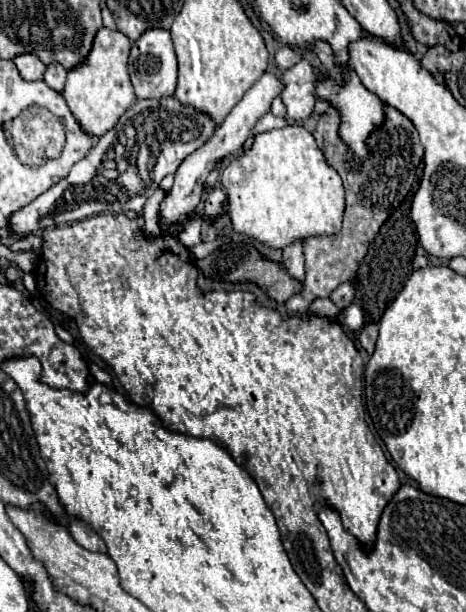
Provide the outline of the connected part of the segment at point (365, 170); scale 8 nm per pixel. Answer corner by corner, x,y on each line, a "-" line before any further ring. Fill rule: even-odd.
330,105
318,119
314,139
318,147
324,151
326,161
340,173
346,187
346,211
342,231
338,235
332,235
332,239
318,239
314,243
304,243
304,255
306,255
304,291
286,301
286,309
290,315
306,313
314,299
330,297
330,293
340,283
356,277
360,261
368,253
368,247
378,235
380,227
392,215
392,211
398,209
398,205
412,189
424,157
424,147
420,143
416,127
408,117
404,117
404,113
400,113
390,105
384,105
384,125
380,125
376,133
370,133
368,157
360,161
358,167
350,167
354,157
348,145
340,141
338,127
340,127
340,113
336,113
336,107

